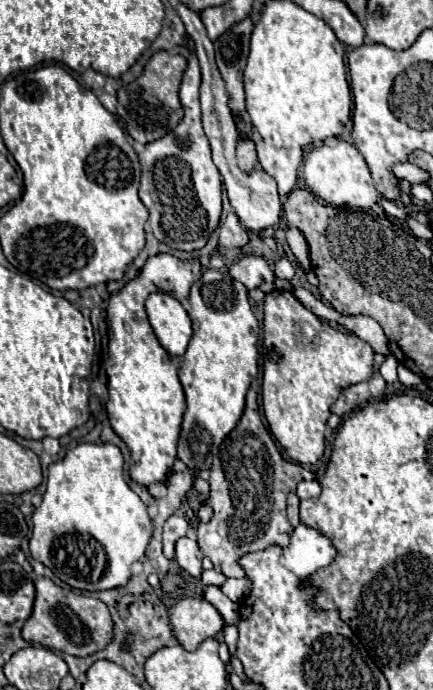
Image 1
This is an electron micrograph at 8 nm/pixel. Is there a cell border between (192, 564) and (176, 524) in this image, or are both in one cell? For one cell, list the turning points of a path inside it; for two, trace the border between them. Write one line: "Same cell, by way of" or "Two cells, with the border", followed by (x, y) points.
Two cells, with the border (175, 559), (176, 541), (178, 541), (178, 539), (181, 539), (182, 537), (187, 537), (189, 534)

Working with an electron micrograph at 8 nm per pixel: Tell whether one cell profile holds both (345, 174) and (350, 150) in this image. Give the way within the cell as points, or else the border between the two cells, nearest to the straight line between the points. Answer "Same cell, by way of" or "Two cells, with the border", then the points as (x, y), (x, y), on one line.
Same cell, by way of (344, 155)

